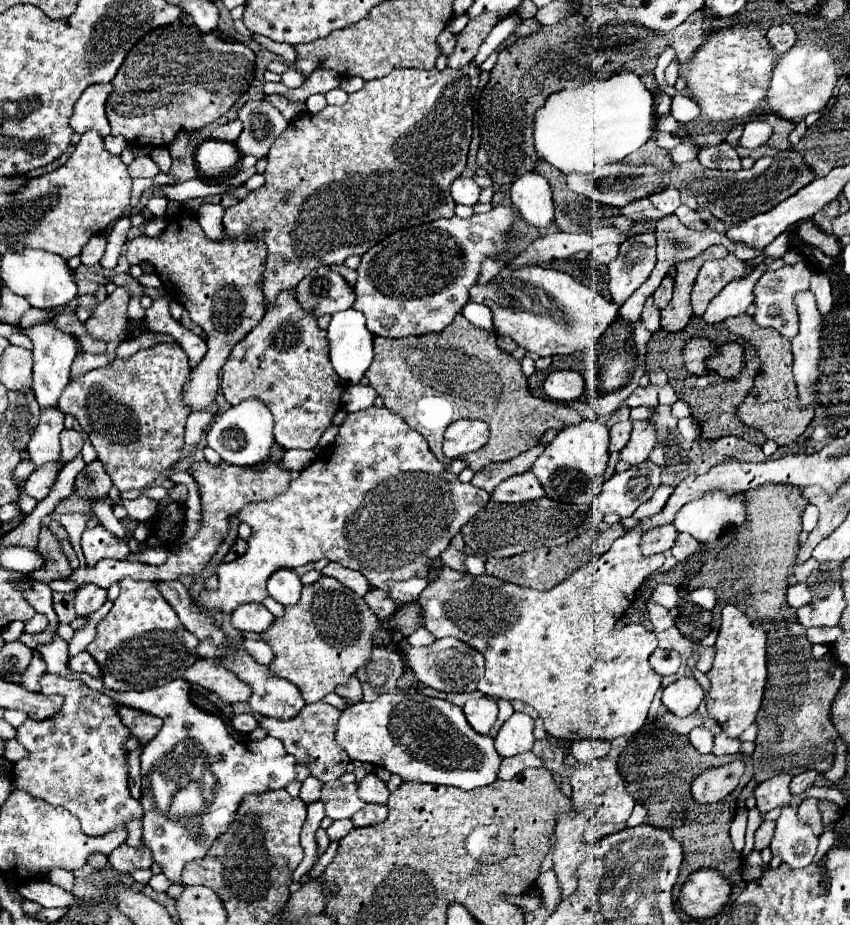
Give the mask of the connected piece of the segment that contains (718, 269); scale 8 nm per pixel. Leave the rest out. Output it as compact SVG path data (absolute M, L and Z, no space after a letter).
M728 255L718 261L704 263L692 291L692 309L694 315L702 317L708 303L734 279L740 279L752 271L748 261L740 261L734 255Z

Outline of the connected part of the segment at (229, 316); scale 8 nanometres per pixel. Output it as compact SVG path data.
M186 207L166 217L168 225L160 237L136 237L128 243L126 259L130 265L140 265L144 261L152 263L166 293L184 305L190 319L206 333L208 353L202 363L190 371L190 381L184 389L184 401L192 411L196 411L214 401L218 391L218 373L228 361L232 347L242 341L266 313L262 293L266 245L252 233L230 237L226 231L222 241L212 241L202 231L196 215Z

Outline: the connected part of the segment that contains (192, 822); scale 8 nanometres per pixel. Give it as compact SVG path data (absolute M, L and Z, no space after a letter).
M56 633L50 643L34 649L46 663L46 673L56 673L64 679L78 679L86 687L106 693L116 707L132 707L164 721L160 733L148 747L142 749L142 841L152 849L154 861L162 865L162 873L180 883L184 863L204 857L210 843L228 829L240 799L248 793L268 789L284 789L290 781L304 781L310 771L300 765L294 755L284 751L278 739L238 743L230 737L224 721L218 715L198 709L190 699L190 683L174 679L162 687L146 691L112 691L102 679L68 669L68 643Z

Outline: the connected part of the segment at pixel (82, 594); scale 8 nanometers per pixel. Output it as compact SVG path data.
M80 587L76 591L76 597L74 597L74 609L76 609L76 615L92 615L94 611L98 611L106 601L106 589L100 589L100 587Z

